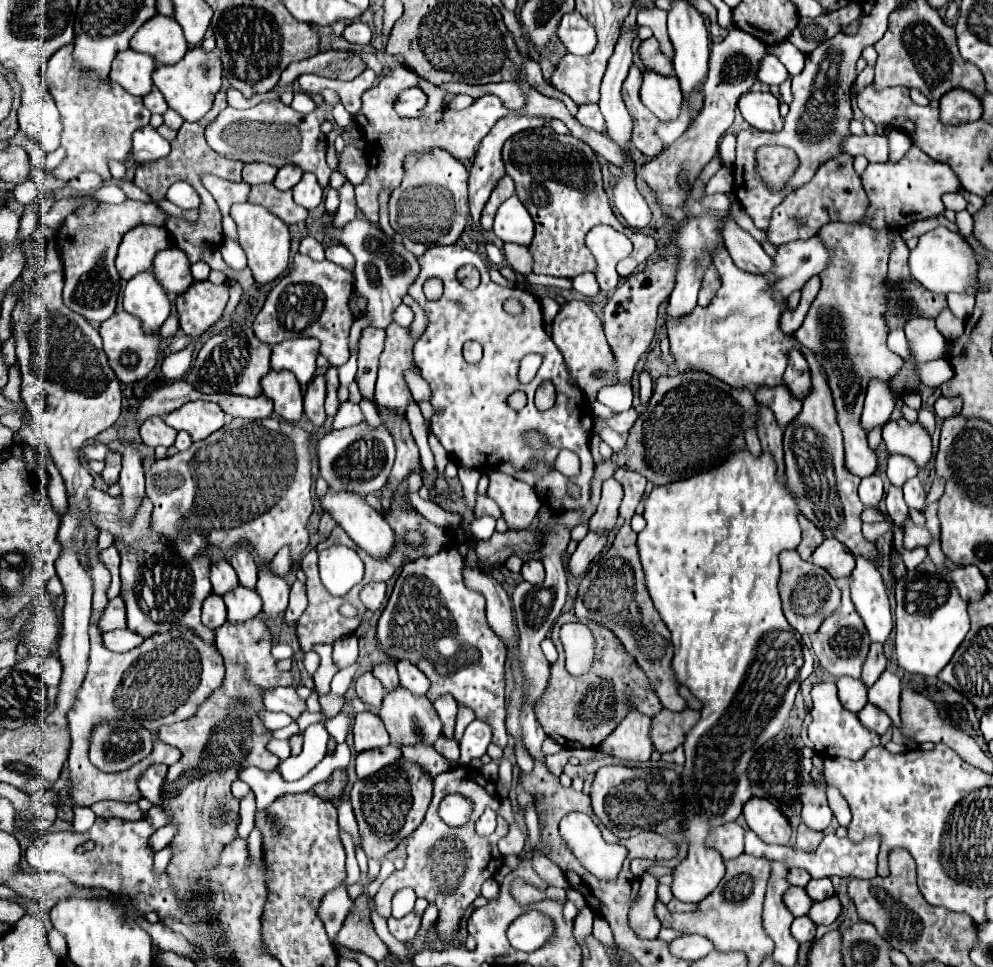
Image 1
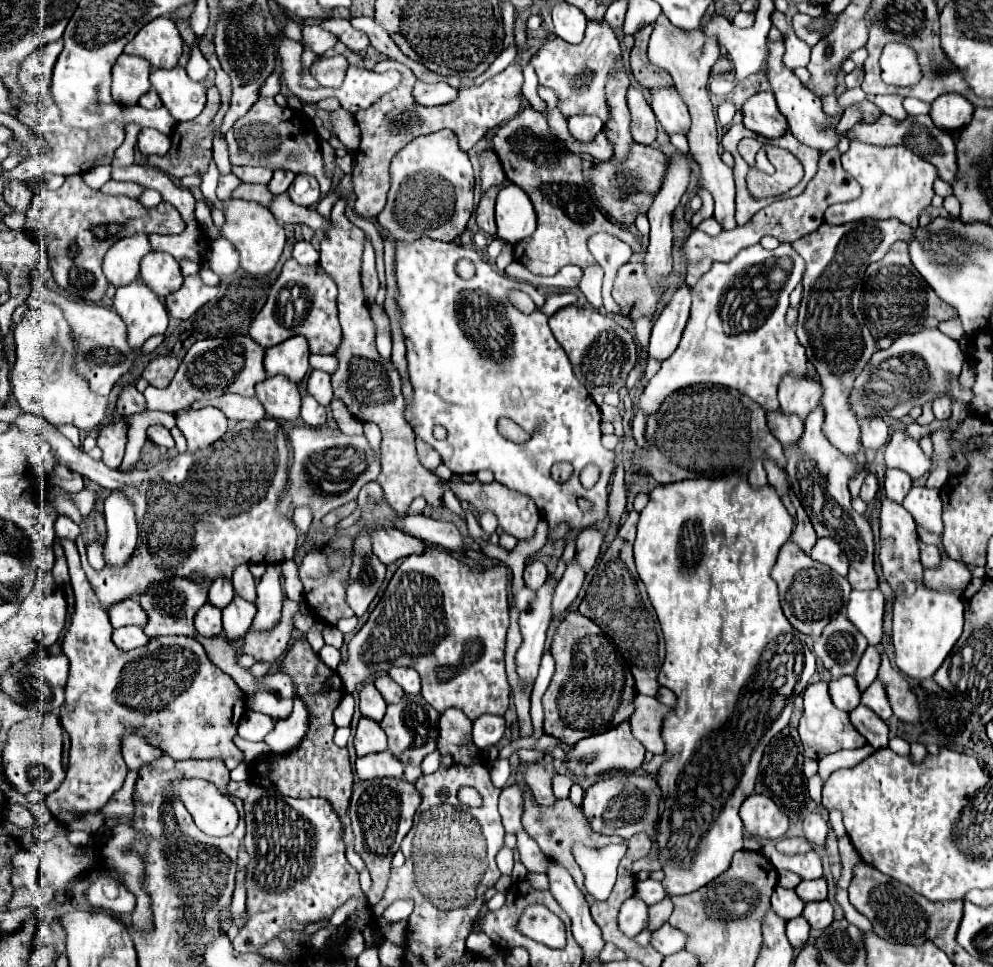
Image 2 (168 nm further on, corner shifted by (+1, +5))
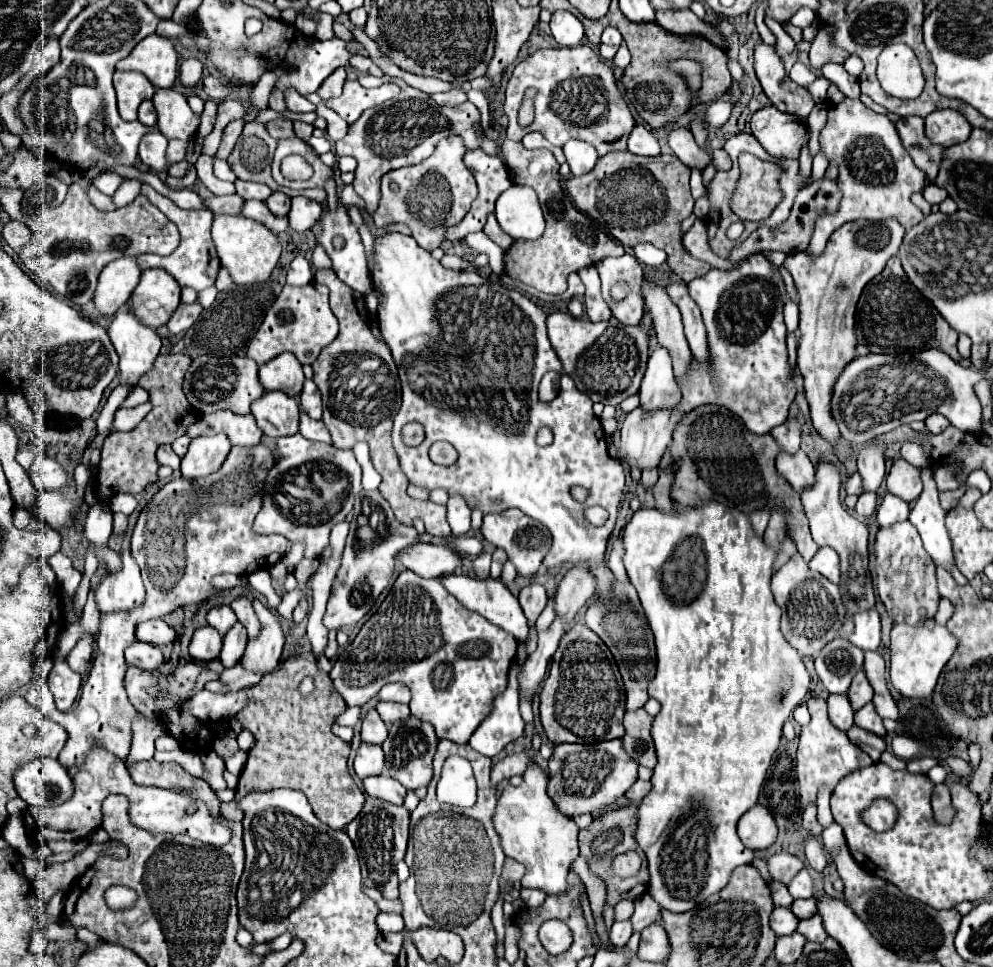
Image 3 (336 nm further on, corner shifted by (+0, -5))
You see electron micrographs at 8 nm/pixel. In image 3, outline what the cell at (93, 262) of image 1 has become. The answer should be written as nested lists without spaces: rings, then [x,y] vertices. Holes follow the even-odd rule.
[[[80,179],[68,187],[66,201],[56,209],[44,209],[34,217],[24,217],[26,225],[32,231],[30,245],[20,249],[22,263],[46,281],[54,293],[64,299],[70,299],[74,305],[86,305],[92,301],[96,281],[100,271],[114,259],[122,257],[126,249],[132,249],[132,257],[142,253],[170,255],[178,247],[178,229],[166,221],[160,209],[154,209],[150,201],[140,193],[134,203],[102,213],[86,201],[88,181]]]

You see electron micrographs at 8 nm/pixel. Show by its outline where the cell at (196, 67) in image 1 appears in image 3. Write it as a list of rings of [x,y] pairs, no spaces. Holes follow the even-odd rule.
[[[158,89],[152,101],[158,113],[156,129],[166,139],[190,141],[194,137],[200,125],[200,117],[192,113],[182,93],[176,93],[174,89]]]

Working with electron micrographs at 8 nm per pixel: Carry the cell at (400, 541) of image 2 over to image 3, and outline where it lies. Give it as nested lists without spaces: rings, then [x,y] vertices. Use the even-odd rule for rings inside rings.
[[[414,543],[402,549],[398,559],[406,569],[418,573],[420,577],[442,577],[454,573],[456,567],[460,567],[462,555],[444,543]]]

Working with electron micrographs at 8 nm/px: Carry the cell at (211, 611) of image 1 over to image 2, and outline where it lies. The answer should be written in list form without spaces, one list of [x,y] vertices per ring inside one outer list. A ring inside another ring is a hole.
[[[205,603],[197,611],[197,615],[195,615],[195,627],[205,637],[219,635],[223,631],[223,625],[221,625],[221,609],[215,607],[215,605],[211,605],[211,603]]]

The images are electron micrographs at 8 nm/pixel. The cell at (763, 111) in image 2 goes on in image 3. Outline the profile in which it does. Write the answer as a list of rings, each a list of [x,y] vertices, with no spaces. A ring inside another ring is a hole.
[[[764,107],[760,111],[756,111],[752,115],[752,135],[758,139],[758,143],[772,155],[778,159],[798,159],[802,147],[808,145],[810,139],[810,129],[806,119],[798,119],[796,115],[790,113],[782,113],[774,107]]]

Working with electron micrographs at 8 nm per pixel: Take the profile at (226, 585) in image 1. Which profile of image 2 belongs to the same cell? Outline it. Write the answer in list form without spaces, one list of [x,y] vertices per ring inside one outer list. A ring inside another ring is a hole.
[[[217,577],[211,587],[209,587],[209,603],[223,609],[225,605],[231,603],[235,591],[233,591],[233,585],[231,585],[231,579],[225,579],[225,577]]]

